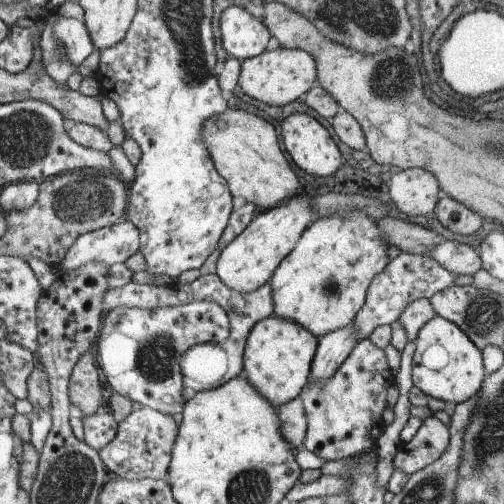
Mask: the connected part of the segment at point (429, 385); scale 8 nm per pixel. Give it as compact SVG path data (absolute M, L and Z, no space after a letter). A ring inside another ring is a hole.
M436 314L432 321L419 331L415 341L412 364L412 381L423 394L455 405L472 399L482 390L488 371L483 363L483 352L455 323Z

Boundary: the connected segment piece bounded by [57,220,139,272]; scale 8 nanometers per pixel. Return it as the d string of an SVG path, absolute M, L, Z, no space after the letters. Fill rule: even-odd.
M130 220L116 223L80 237L68 250L58 271L73 272L89 263L112 267L124 263L139 251L139 228Z

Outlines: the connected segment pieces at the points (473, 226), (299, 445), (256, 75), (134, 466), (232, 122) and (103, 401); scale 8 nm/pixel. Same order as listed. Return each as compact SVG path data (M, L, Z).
M448 196L440 198L436 218L448 231L461 235L474 234L482 228L482 218L476 212L468 210L466 206L458 204L456 200L452 200Z
M301 398L293 399L278 408L283 438L292 444L298 452L305 449L303 443L307 435L306 410Z
M299 49L266 50L263 54L242 62L238 93L250 96L264 106L286 106L308 93L317 79L317 66L312 55Z
M149 407L132 411L118 422L116 437L100 449L99 455L110 475L133 479L164 479L169 474L172 450L178 437L179 418Z
M230 108L211 117L202 132L216 171L223 176L235 198L254 203L258 212L268 211L300 195L302 184L280 148L280 140L270 122L246 110Z
M88 352L79 359L70 380L70 400L86 417L96 415L108 407L109 390L104 370L100 369L99 355Z

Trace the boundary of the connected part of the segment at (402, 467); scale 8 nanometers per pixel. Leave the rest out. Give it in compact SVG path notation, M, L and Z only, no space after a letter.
M426 418L414 439L398 447L394 467L408 478L426 469L447 453L451 445L450 434L448 426L444 426L438 418Z

